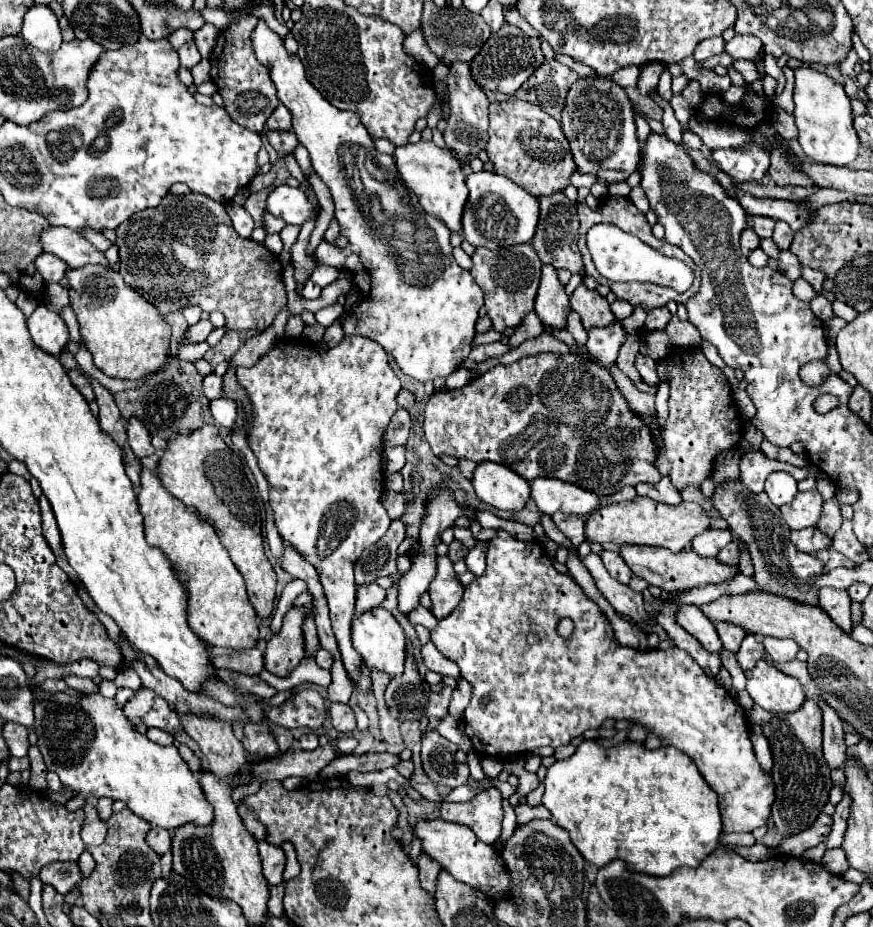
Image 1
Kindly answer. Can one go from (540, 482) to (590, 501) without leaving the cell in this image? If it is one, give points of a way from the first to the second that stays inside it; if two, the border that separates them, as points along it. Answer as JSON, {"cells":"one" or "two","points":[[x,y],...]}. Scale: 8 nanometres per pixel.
{"cells":"one","points":[[566,491]]}

